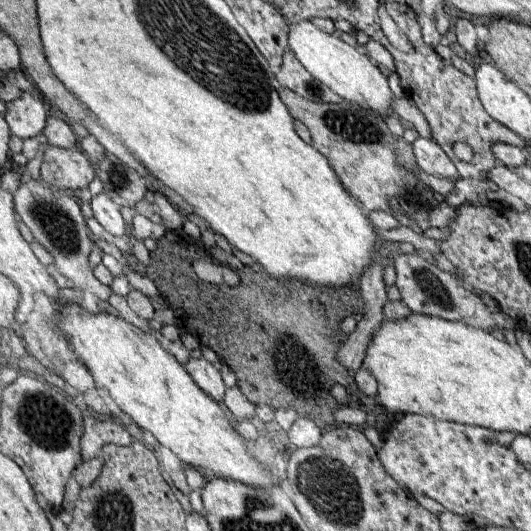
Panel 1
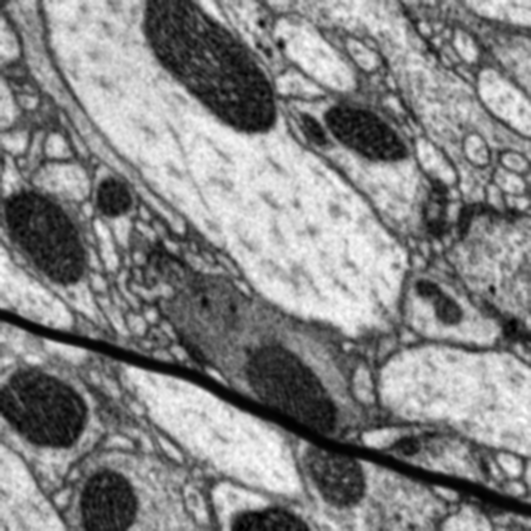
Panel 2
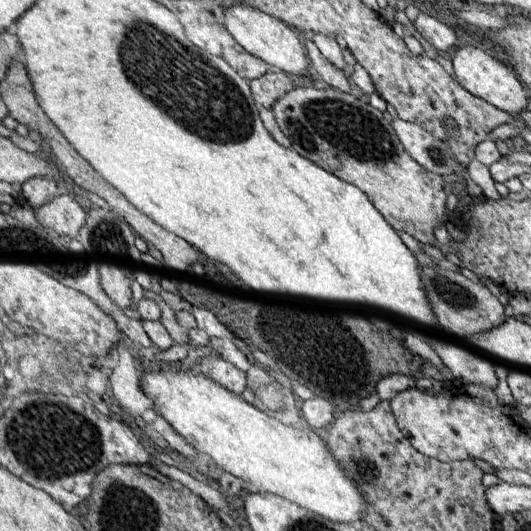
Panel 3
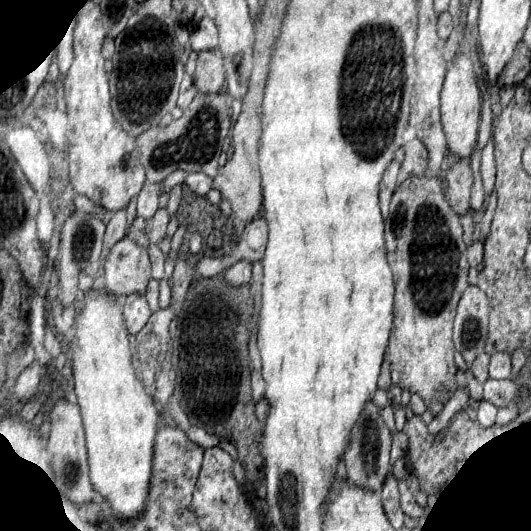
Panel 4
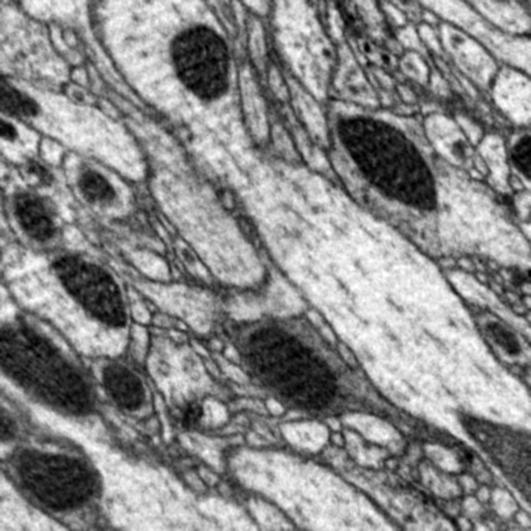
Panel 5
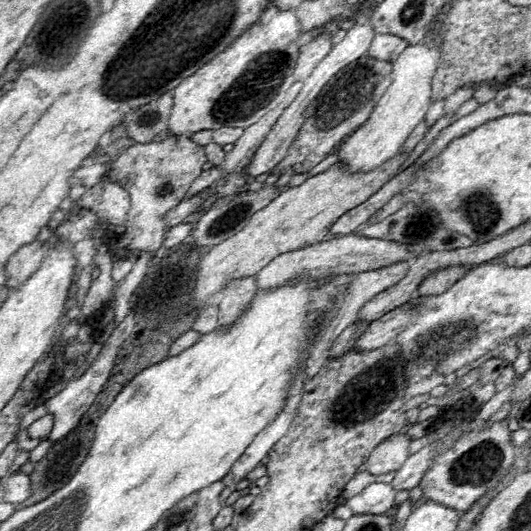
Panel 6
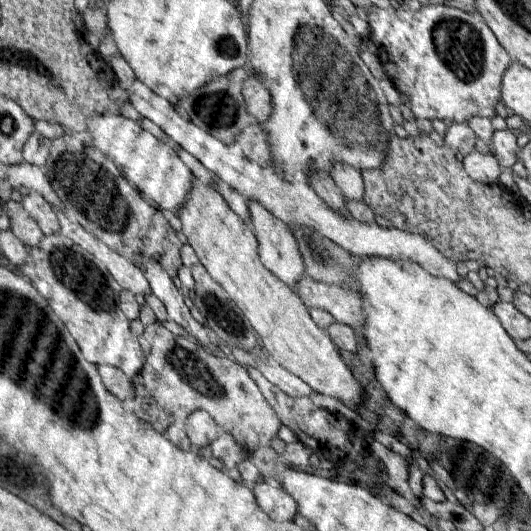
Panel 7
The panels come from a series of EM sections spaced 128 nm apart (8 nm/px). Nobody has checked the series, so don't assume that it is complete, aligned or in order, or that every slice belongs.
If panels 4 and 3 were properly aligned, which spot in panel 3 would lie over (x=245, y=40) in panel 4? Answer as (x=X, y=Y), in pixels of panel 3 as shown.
(x=67, y=168)

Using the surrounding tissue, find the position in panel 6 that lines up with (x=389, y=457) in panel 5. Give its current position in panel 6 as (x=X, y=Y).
(x=71, y=384)

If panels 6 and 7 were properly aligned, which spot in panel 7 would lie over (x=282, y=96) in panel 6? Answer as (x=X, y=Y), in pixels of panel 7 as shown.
(x=96, y=254)

